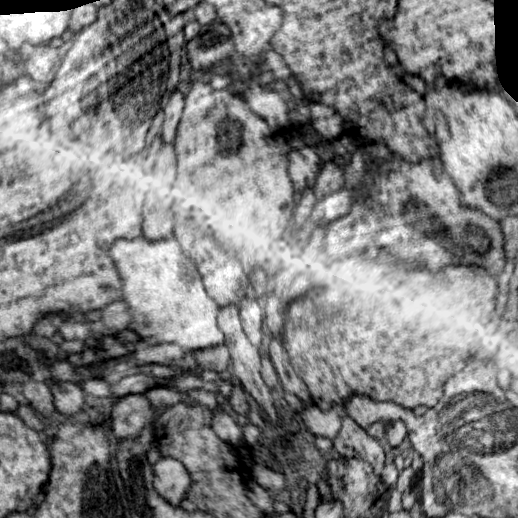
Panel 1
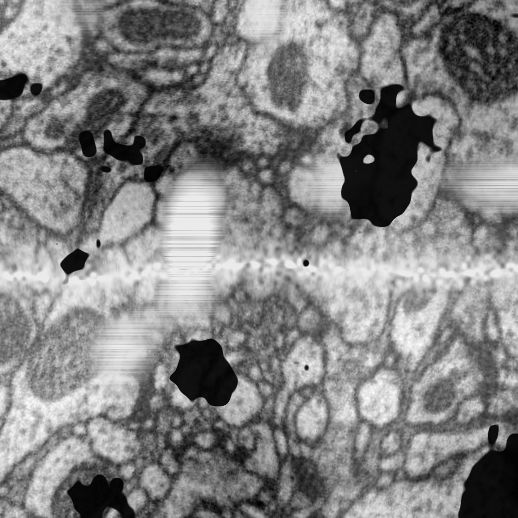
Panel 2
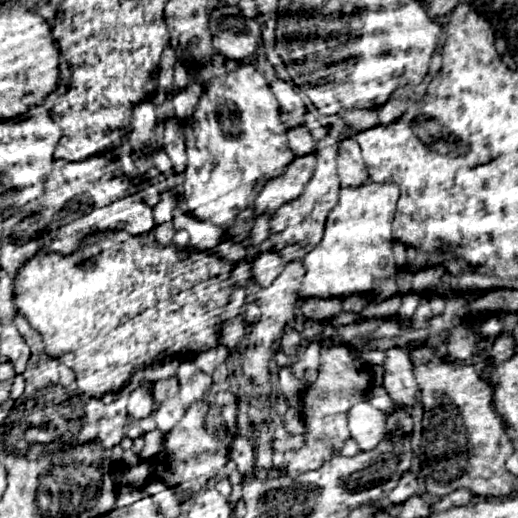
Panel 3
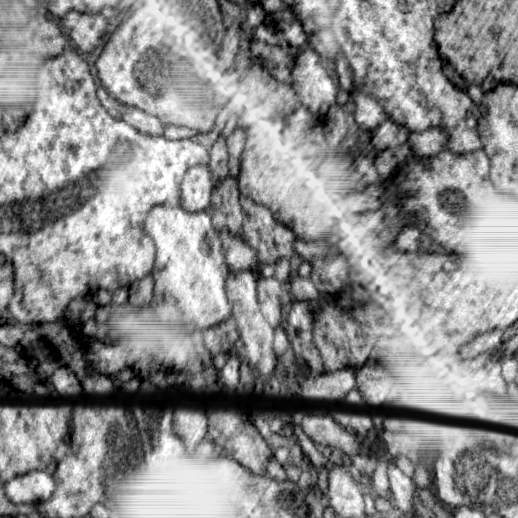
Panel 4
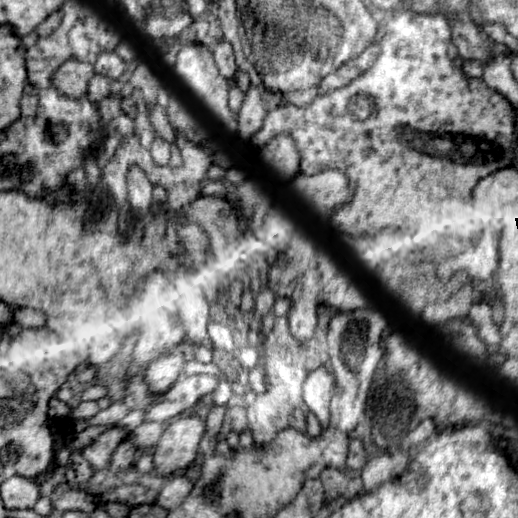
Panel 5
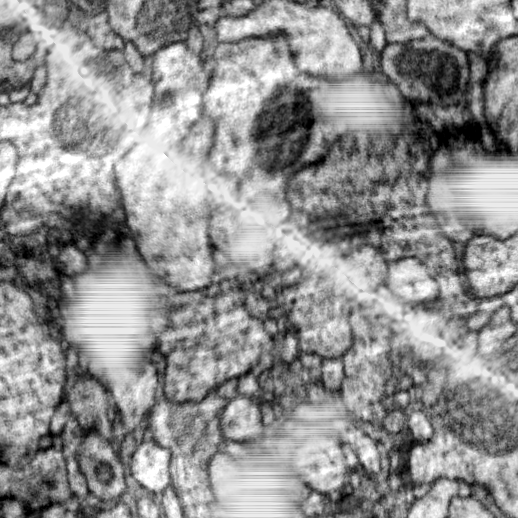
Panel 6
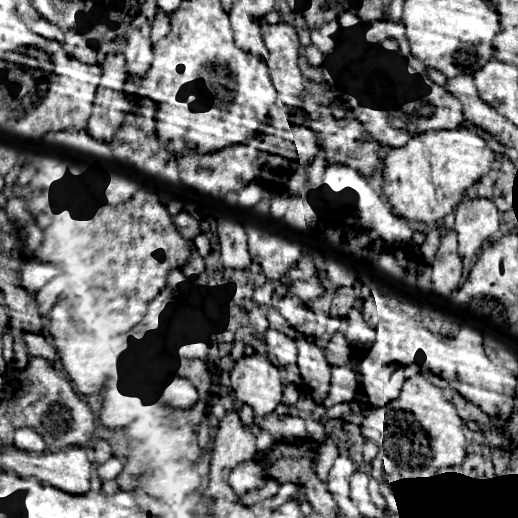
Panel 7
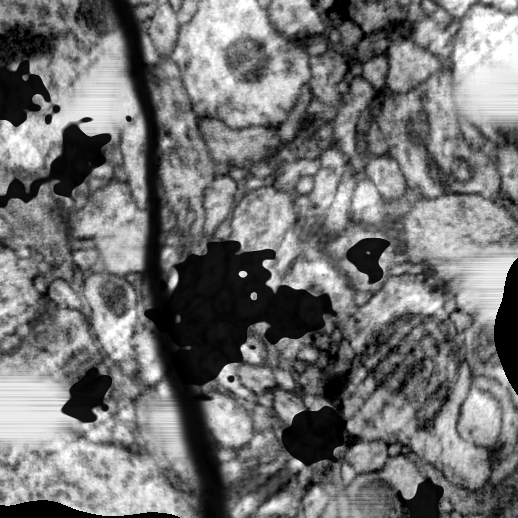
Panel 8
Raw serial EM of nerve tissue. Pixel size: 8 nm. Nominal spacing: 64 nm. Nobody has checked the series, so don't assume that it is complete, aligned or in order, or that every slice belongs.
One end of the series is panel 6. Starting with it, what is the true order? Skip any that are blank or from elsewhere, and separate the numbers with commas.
6, 2, 7, 8, 5, 4, 1, 3

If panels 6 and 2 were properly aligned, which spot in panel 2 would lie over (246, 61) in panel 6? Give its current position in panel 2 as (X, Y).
(321, 25)

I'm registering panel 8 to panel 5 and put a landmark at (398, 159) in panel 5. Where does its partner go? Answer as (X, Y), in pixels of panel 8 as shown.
(78, 59)

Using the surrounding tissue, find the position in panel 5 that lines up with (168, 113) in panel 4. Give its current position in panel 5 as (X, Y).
(310, 76)

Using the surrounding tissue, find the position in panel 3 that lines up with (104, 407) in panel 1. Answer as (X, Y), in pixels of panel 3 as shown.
(421, 354)

